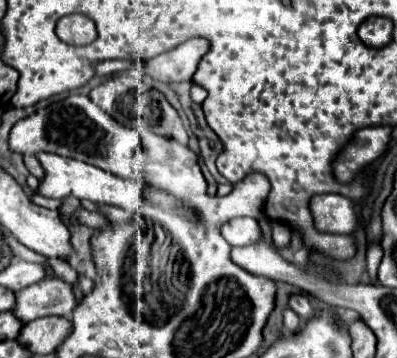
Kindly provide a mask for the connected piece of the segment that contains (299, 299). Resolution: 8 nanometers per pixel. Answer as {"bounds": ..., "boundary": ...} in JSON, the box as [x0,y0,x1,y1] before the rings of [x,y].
{"bounds":[289,294,313,320],"boundary":[[[291,294],[289,296],[289,308],[293,312],[297,312],[301,320],[307,320],[313,314],[313,306],[311,306],[311,302],[303,294]]]}

